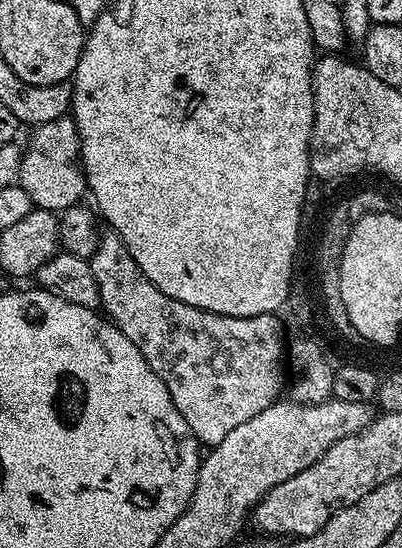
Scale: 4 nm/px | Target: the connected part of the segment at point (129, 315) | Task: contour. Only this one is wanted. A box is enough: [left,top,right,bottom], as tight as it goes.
[88,231,287,447]

